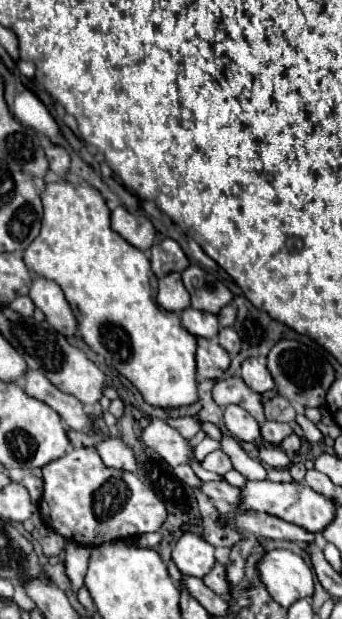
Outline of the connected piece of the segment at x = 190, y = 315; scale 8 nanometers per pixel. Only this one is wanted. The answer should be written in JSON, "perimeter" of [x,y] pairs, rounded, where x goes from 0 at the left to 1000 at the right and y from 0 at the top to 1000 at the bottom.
{"perimeter":[[[538,499],[532,502],[532,525],[567,541],[567,544],[632,544],[637,535],[643,535],[643,525],[637,525],[637,515],[632,509],[620,506],[596,506],[596,502],[579,502],[579,499]]]}

